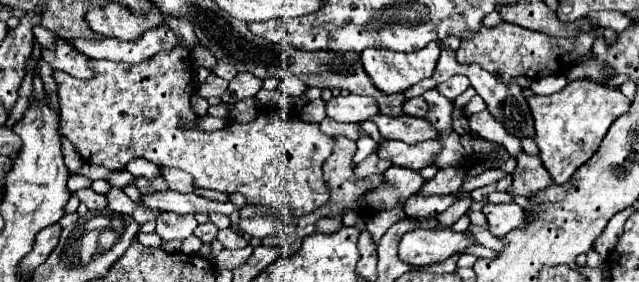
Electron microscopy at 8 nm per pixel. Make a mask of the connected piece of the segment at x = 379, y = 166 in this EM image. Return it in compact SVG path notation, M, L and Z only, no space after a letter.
M371 154L355 168L355 176L357 178L367 178L367 176L373 176L377 172L383 174L389 166L391 166L389 160L383 160L383 158L377 158L377 154Z

